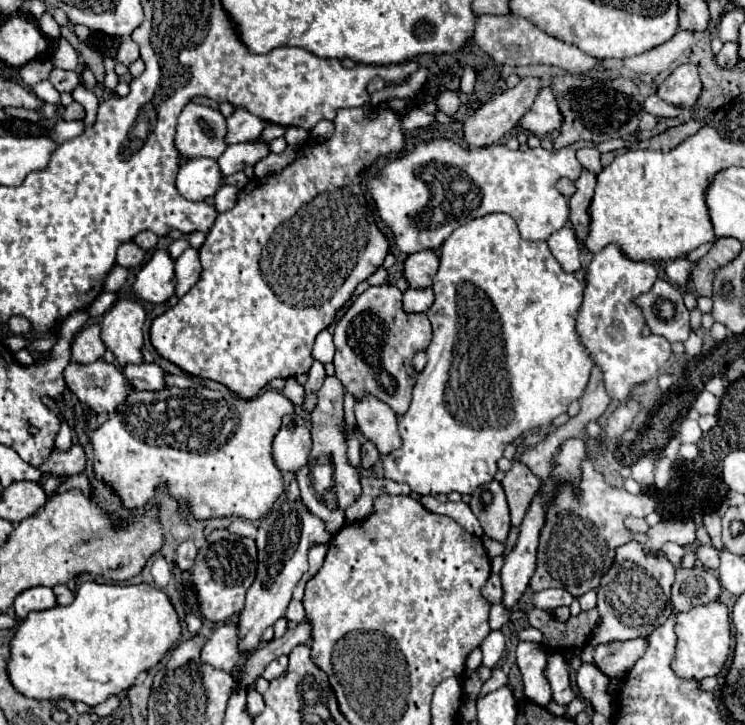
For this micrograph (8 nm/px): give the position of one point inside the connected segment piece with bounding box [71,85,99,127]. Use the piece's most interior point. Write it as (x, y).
(86, 97)

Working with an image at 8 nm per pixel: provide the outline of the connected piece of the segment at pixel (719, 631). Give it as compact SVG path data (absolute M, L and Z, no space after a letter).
M717 601L703 607L693 607L691 611L677 613L677 651L671 661L671 669L681 679L703 679L717 675L729 655L729 611Z

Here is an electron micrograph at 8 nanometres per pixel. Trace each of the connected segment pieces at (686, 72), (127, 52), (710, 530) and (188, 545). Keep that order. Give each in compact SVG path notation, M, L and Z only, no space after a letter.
M693 63L679 65L657 89L657 95L673 105L681 107L693 107L697 97L703 91L703 83L699 79L697 67Z
M127 39L125 43L121 43L121 47L119 47L115 59L117 59L119 63L123 63L123 65L129 67L133 61L139 59L139 47L137 47L137 43L131 41L131 39Z
M715 513L705 514L703 516L704 529L707 535L711 537L711 545L719 551L723 551L723 543L721 541L721 518Z
M189 539L189 541L183 541L179 547L177 547L177 555L175 555L175 563L179 569L187 571L193 567L195 563L195 557L197 557L197 545Z

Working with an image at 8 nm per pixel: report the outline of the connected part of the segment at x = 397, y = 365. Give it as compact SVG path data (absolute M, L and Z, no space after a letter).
M371 285L363 291L341 321L335 325L335 377L359 399L363 393L371 393L387 403L397 415L409 409L413 391L413 355L427 351L433 331L427 313L407 313L403 309L403 293L397 285Z

